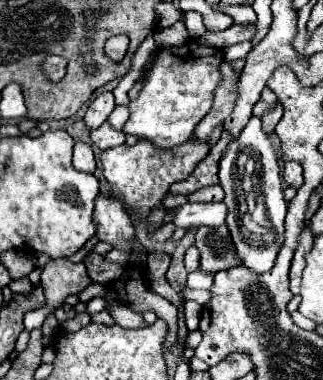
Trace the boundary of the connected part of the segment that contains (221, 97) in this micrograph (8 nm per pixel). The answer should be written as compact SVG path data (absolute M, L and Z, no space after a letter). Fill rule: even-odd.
M223 61L219 65L219 73L221 73L221 83L215 89L213 107L201 119L201 123L195 127L195 137L199 141L207 141L211 131L217 125L223 125L223 121L227 119L227 115L231 113L233 103L235 103L235 89L237 89L237 83L239 83L239 73L235 73L227 61Z

